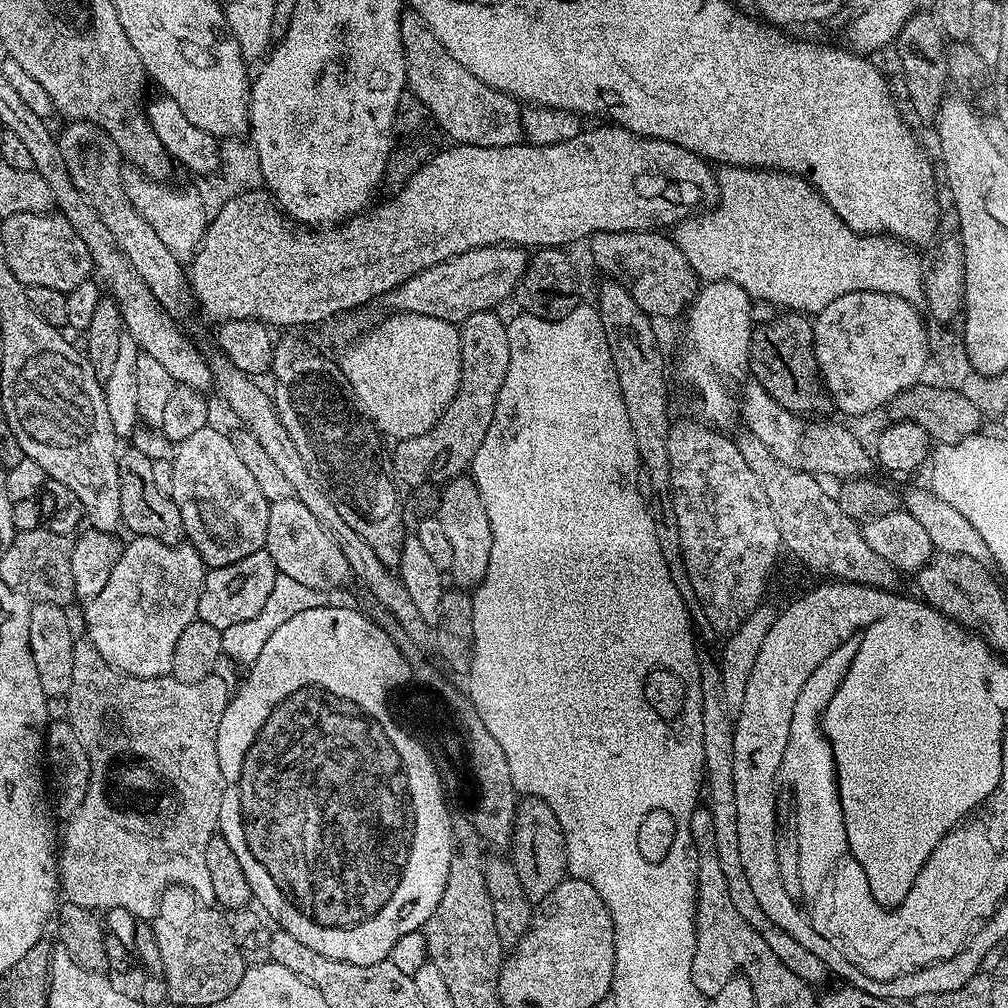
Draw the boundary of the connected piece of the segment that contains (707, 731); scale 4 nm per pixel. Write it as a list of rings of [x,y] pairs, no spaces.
[[[715,659],[700,660],[700,689],[702,690],[702,750],[704,751],[704,782],[703,791],[706,793],[706,807],[710,818],[714,822],[714,846],[718,854],[718,866],[722,878],[726,882],[726,890],[730,890],[730,902],[734,902],[734,910],[746,918],[774,955],[791,970],[798,974],[810,986],[817,986],[824,979],[829,979],[828,967],[818,958],[818,954],[806,950],[803,939],[792,938],[782,930],[777,923],[773,923],[765,911],[758,906],[754,898],[749,879],[746,878],[745,868],[742,867],[741,855],[746,850],[742,837],[738,834],[738,806],[734,798],[734,717],[727,713],[726,694],[724,693],[723,678],[719,663]]]

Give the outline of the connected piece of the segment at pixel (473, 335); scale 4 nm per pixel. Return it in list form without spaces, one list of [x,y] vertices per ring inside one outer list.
[[[495,311],[479,312],[459,325],[460,385],[446,413],[447,419],[452,419],[452,432],[447,428],[447,423],[441,422],[426,434],[399,441],[400,456],[404,459],[404,476],[408,482],[421,479],[420,459],[428,460],[426,480],[429,484],[443,485],[447,476],[460,478],[471,469],[474,454],[478,454],[478,446],[482,446],[486,430],[490,430],[498,390],[502,390],[502,382],[510,366],[508,325],[496,315]]]

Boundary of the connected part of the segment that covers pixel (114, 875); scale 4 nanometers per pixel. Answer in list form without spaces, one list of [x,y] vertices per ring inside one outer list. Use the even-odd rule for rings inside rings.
[[[87,639],[76,640],[74,646],[74,682],[70,682],[67,694],[69,710],[68,723],[74,726],[74,734],[78,734],[78,742],[86,750],[90,759],[90,778],[88,779],[86,798],[82,806],[67,821],[68,828],[62,832],[62,847],[58,852],[57,872],[60,875],[61,893],[67,903],[82,906],[95,912],[118,908],[124,910],[142,922],[153,919],[159,909],[160,897],[164,891],[172,886],[184,887],[201,903],[214,902],[214,890],[211,885],[210,873],[207,871],[206,845],[210,838],[217,835],[220,826],[220,807],[223,802],[224,779],[222,766],[218,762],[218,722],[222,722],[222,714],[226,710],[230,699],[229,685],[222,682],[216,675],[206,677],[196,685],[184,685],[178,682],[171,674],[158,678],[134,678],[124,672],[112,668],[94,650],[94,646]]]

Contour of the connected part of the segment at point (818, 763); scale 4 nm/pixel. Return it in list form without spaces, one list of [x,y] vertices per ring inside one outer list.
[[[845,646],[834,650],[834,654],[825,658],[818,670],[806,678],[790,718],[782,780],[788,783],[792,791],[792,804],[796,807],[794,840],[808,840],[808,836],[812,836],[812,856],[808,856],[808,864],[816,864],[816,856],[844,856],[846,830],[836,789],[836,767],[828,740],[822,731],[822,717],[830,698],[834,698],[834,690],[838,690],[846,670],[851,668],[854,668],[853,649]]]

